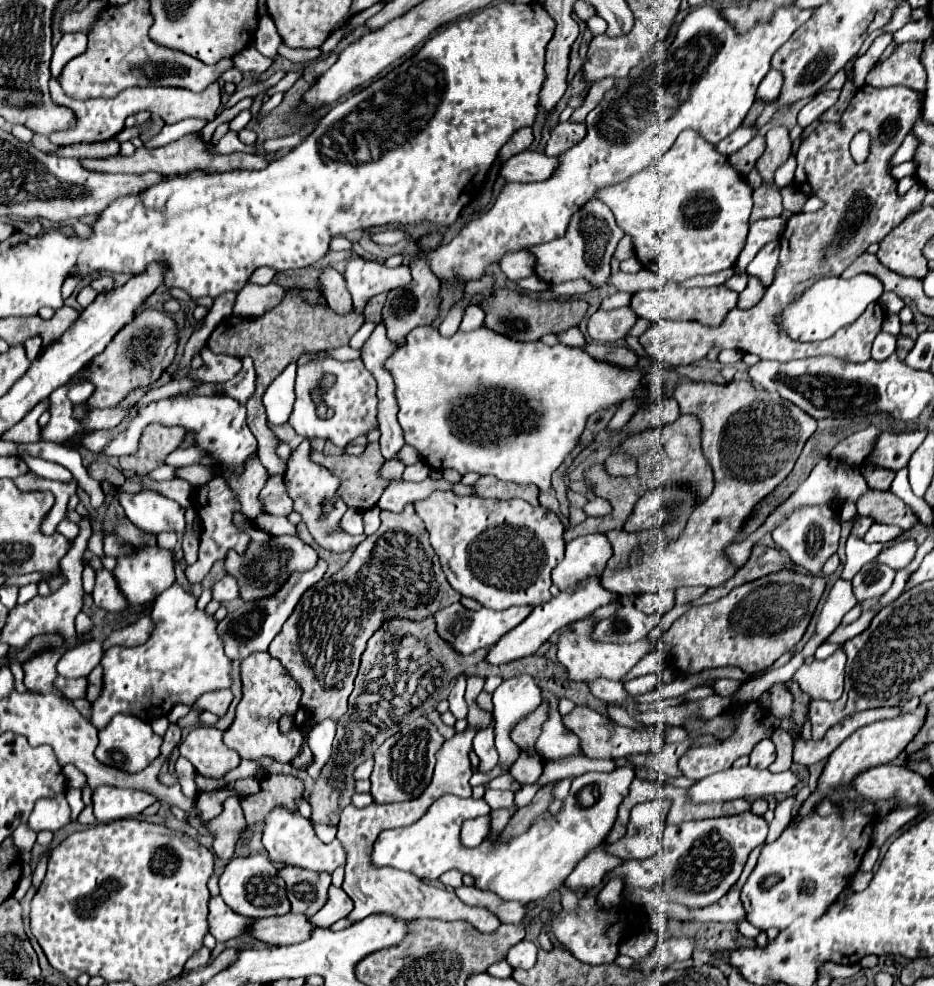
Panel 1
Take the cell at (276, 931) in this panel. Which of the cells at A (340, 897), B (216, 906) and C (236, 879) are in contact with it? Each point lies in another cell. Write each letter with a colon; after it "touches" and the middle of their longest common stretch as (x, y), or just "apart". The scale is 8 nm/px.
A: touches (311, 922)
B: touches (250, 925)
C: touches (273, 916)

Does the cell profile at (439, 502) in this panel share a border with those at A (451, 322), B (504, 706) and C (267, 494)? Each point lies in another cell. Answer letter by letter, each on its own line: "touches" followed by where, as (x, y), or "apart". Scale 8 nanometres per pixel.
A: apart
B: apart
C: apart

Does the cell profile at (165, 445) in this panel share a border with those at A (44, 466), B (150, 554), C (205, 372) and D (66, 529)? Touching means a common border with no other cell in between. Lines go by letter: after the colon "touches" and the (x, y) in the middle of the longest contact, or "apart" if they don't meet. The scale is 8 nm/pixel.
A: apart
B: apart
C: apart
D: apart

